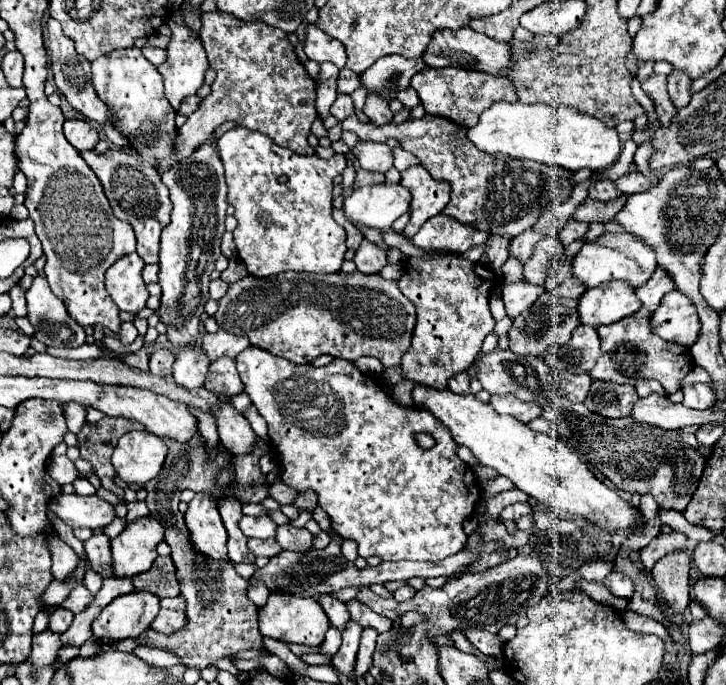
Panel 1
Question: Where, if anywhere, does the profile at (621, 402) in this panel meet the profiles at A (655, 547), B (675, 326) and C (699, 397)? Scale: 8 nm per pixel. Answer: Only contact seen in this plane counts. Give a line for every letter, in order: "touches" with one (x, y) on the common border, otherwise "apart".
A: apart
B: apart
C: apart

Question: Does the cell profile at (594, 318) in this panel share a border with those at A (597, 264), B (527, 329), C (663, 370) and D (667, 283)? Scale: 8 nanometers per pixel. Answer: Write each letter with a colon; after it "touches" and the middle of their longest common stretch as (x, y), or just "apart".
A: touches (613, 280)
B: touches (578, 311)
C: touches (620, 319)
D: touches (637, 297)

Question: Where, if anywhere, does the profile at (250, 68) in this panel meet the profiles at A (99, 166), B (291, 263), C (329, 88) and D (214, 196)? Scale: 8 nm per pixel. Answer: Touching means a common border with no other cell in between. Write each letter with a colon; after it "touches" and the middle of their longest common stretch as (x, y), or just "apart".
A: touches (155, 169)
B: touches (274, 141)
C: touches (315, 103)
D: touches (186, 159)

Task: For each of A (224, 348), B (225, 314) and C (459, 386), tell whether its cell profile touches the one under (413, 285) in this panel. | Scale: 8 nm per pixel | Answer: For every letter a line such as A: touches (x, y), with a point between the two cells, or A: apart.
A: apart
B: touches (415, 317)
C: touches (453, 376)

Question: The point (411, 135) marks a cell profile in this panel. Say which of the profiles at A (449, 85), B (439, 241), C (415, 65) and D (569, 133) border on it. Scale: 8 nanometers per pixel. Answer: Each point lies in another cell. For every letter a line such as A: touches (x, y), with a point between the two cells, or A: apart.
A: touches (448, 118)
B: touches (466, 222)
C: apart
D: touches (512, 157)

